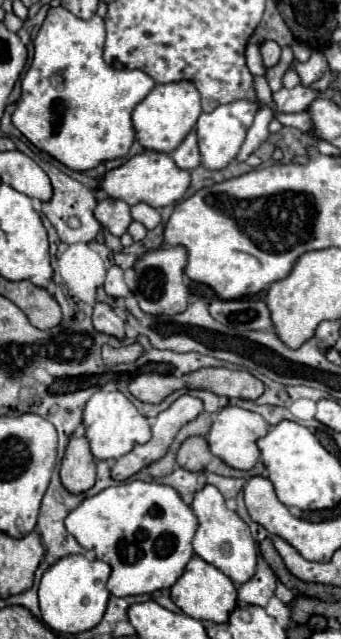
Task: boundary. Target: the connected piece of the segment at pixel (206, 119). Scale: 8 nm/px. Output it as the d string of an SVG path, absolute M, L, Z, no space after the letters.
M236 100L224 106L218 106L214 112L210 114L200 114L198 122L196 122L196 134L198 134L198 148L200 148L200 156L202 156L202 166L206 170L222 170L226 168L236 154L240 152L240 146L246 138L248 128L252 126L254 114L258 112L258 102L248 102L248 100Z

